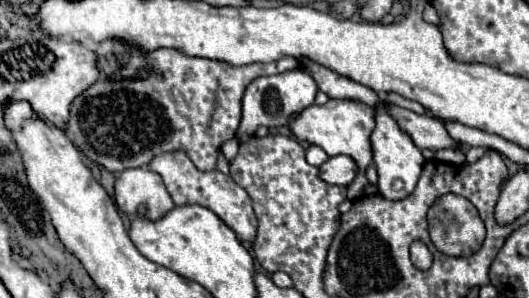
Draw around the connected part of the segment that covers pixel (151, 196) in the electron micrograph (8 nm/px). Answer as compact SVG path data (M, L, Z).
M147 166L127 168L117 176L117 180L115 180L115 202L117 202L119 210L123 210L129 216L135 214L139 204L147 204L147 218L159 218L159 214L167 214L167 210L171 210L171 206L175 206L163 180L161 180L161 176L157 172L151 172Z

